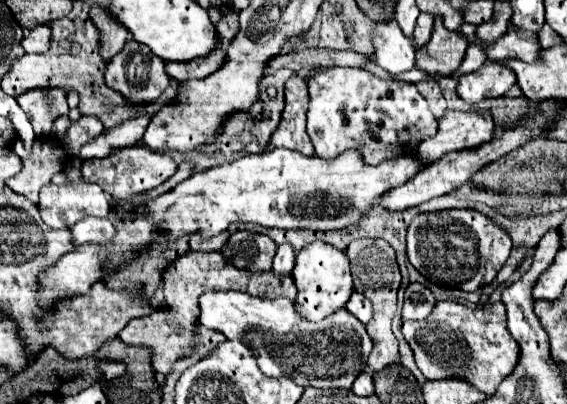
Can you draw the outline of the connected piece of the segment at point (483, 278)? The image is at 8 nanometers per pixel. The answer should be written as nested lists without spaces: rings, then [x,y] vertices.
[[[472,208],[420,212],[408,226],[406,252],[410,264],[432,284],[474,292],[488,286],[504,266],[512,240],[492,218]]]

